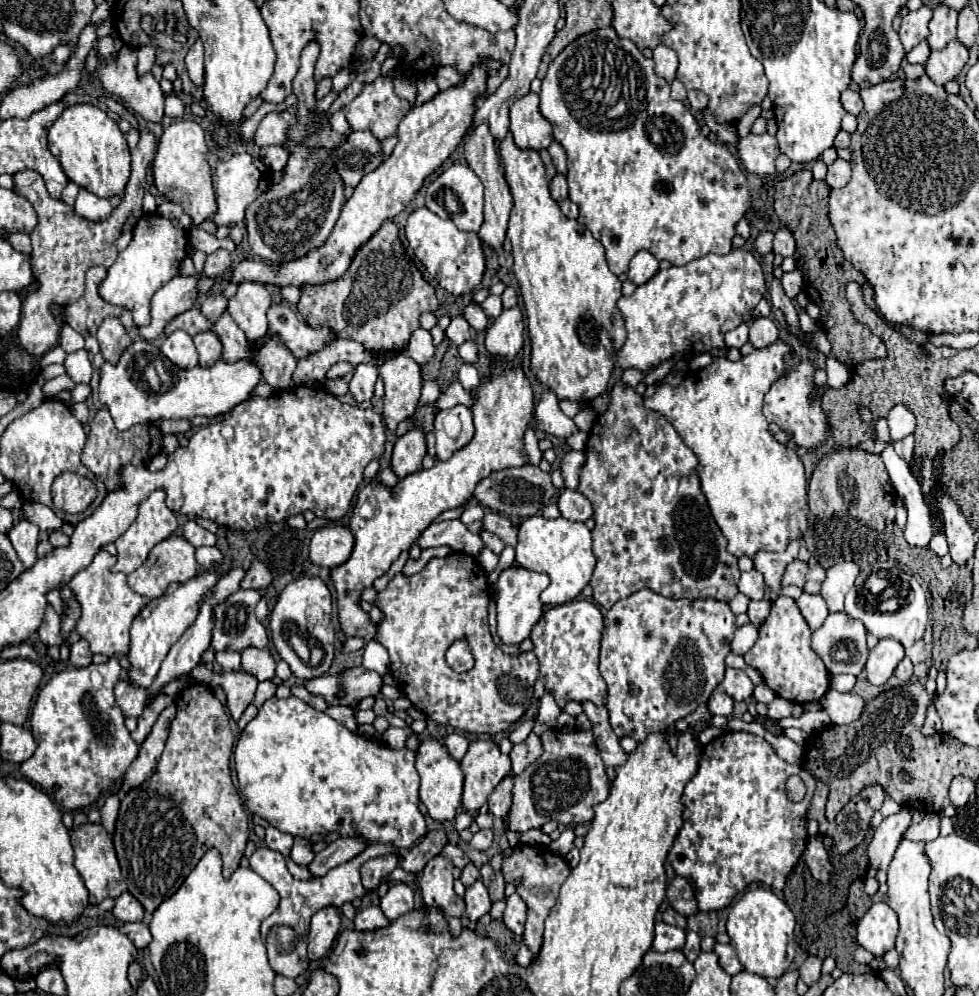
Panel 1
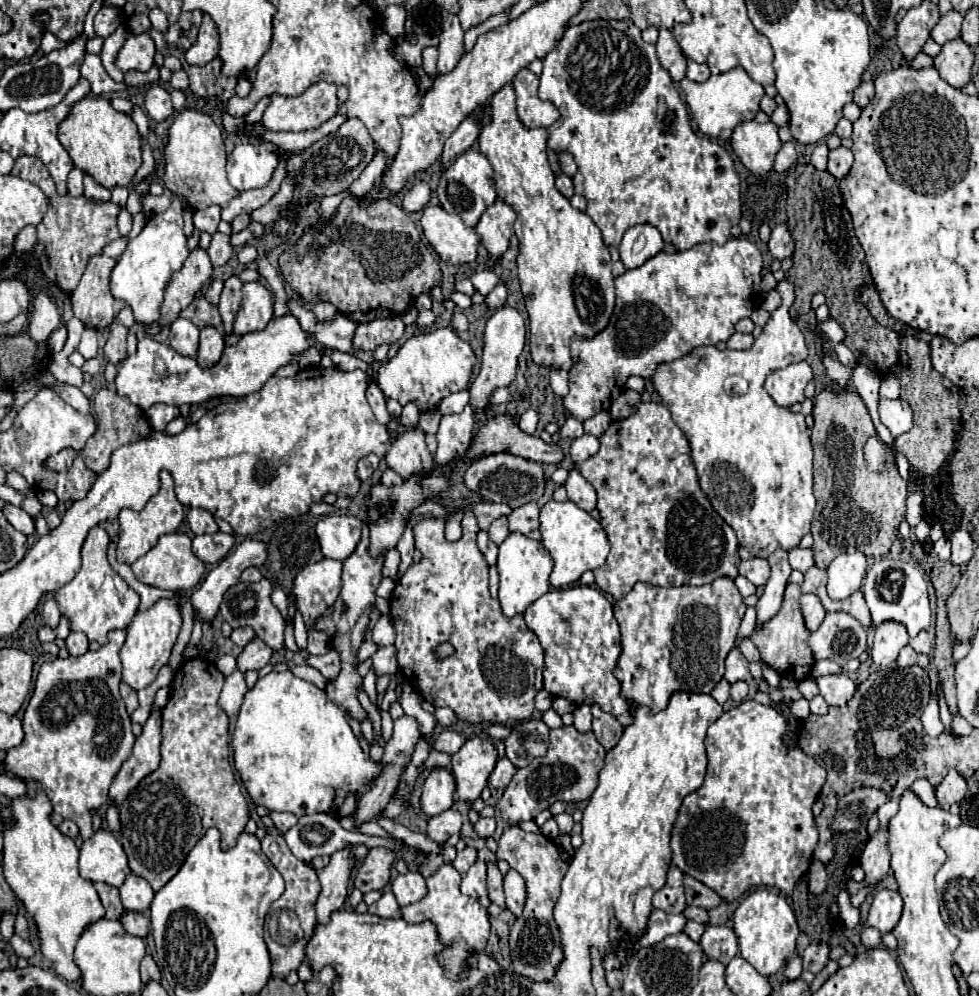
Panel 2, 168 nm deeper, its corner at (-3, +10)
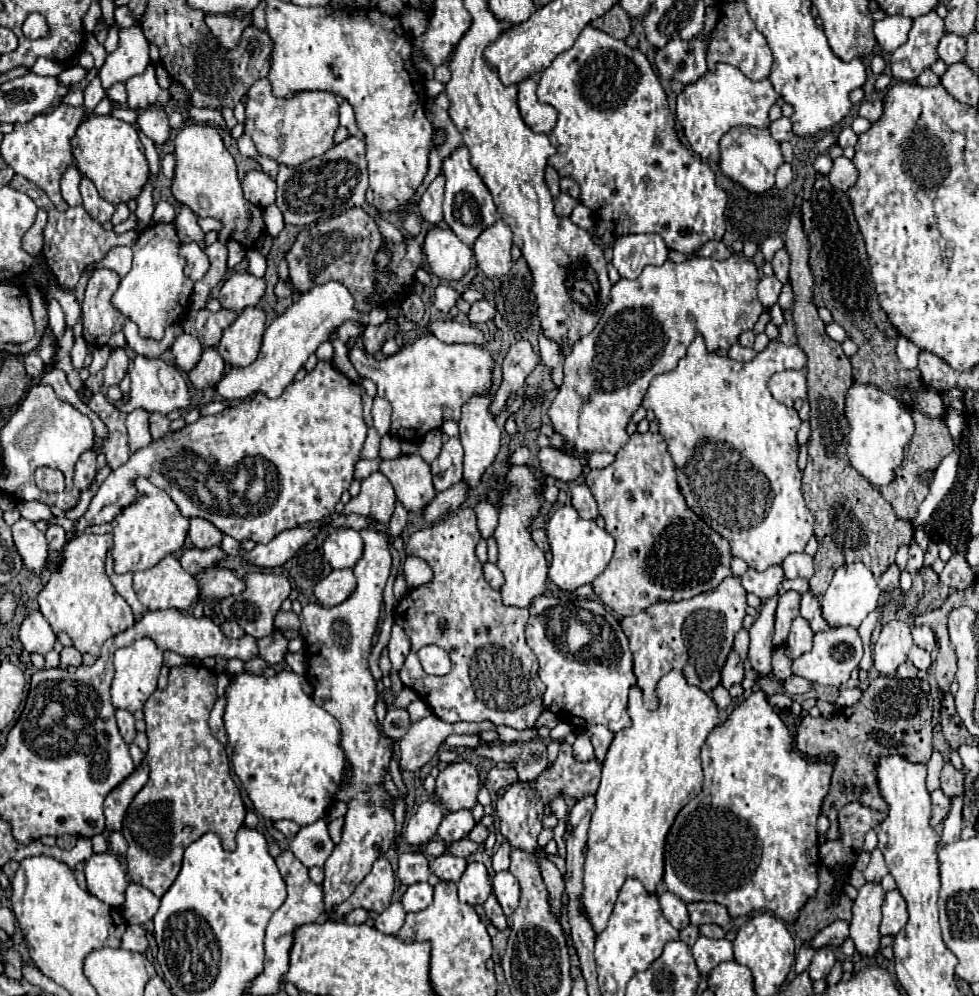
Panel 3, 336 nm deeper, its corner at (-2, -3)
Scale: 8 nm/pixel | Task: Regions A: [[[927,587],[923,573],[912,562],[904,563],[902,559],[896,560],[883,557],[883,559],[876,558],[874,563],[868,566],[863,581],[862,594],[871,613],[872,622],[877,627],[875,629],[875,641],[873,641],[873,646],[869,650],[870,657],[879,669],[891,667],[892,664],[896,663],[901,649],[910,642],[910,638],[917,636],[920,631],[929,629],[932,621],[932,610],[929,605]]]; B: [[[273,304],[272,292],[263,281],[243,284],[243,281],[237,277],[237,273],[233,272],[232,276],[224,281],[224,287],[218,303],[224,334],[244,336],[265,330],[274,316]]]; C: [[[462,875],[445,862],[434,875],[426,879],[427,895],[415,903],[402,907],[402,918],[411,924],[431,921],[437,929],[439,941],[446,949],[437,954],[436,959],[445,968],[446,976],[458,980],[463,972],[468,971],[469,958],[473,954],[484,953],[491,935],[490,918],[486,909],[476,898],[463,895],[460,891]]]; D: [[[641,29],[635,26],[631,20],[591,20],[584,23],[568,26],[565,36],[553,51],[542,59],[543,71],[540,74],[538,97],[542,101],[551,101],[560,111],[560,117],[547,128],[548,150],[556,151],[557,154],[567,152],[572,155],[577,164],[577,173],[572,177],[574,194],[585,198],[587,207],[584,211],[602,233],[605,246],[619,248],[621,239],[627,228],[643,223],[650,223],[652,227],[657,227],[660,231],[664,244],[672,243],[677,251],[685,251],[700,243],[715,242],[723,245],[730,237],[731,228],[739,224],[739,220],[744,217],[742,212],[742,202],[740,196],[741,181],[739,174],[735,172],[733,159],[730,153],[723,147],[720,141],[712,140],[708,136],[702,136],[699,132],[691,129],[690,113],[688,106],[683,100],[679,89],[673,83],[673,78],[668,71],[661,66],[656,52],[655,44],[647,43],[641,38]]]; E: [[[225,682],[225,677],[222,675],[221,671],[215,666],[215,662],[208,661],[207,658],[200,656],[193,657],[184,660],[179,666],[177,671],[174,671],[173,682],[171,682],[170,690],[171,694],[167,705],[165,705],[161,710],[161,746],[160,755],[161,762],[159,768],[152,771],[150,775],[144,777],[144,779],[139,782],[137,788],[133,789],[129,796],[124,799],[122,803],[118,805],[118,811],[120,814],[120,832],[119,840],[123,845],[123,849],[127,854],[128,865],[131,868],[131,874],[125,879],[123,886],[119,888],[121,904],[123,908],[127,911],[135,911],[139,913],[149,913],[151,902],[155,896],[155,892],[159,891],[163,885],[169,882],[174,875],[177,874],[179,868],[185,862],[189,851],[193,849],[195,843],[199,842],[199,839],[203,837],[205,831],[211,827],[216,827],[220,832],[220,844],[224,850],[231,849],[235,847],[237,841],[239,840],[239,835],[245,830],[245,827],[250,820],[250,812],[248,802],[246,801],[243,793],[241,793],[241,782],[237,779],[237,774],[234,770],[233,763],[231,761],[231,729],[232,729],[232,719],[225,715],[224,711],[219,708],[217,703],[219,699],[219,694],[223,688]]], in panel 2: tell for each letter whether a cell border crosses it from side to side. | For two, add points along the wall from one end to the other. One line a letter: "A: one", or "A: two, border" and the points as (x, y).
A: two, border (876, 625), (887, 620), (900, 622), (910, 637)
B: two, border (244, 284), (241, 287), (240, 306), (234, 314), (232, 322), (232, 333)
C: one
D: one
E: two, border (132, 871), (134, 874), (141, 876), (154, 892)

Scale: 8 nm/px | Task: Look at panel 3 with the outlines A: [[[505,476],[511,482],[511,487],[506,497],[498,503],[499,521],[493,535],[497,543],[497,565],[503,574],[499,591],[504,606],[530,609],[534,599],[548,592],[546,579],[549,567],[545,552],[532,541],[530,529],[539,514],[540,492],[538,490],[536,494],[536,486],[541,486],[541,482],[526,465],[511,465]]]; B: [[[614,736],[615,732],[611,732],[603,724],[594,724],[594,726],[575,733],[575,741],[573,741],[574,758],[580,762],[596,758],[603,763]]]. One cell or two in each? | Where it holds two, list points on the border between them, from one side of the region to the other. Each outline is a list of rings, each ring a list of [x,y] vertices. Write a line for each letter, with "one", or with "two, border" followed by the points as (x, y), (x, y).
A: one
B: two, border (584, 730), (589, 738), (595, 757)

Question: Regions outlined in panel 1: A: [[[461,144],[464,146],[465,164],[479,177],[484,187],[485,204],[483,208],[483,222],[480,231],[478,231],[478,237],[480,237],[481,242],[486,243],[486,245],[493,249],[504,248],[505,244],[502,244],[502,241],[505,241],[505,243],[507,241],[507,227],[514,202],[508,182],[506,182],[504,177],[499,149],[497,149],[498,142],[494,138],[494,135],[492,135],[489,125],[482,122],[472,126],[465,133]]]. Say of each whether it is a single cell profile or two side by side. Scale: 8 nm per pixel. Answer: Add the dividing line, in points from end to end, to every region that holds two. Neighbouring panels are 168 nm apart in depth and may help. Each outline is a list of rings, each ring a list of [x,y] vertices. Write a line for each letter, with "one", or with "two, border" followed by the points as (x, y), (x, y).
A: one

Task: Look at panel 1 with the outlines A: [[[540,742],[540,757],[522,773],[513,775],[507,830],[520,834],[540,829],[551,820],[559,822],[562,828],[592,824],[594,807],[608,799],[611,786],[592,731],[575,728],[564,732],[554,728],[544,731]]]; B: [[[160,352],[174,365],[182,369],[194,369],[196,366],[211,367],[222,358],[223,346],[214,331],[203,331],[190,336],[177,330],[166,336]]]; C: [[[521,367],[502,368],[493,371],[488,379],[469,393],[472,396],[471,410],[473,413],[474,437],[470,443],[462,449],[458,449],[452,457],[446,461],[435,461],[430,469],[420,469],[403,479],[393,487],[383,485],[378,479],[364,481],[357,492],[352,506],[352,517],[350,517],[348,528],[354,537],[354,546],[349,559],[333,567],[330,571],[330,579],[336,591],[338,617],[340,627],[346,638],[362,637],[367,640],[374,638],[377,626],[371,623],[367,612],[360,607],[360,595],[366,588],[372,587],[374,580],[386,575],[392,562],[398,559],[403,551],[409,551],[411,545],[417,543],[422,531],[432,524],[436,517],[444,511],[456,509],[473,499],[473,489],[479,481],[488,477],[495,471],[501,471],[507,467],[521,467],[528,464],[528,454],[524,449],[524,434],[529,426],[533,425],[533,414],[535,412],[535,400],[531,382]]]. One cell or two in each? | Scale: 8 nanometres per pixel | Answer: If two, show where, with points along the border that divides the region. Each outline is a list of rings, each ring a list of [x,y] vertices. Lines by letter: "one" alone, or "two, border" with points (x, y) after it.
A: one
B: two, border (193, 336), (192, 341), (198, 355), (199, 365)
C: one

